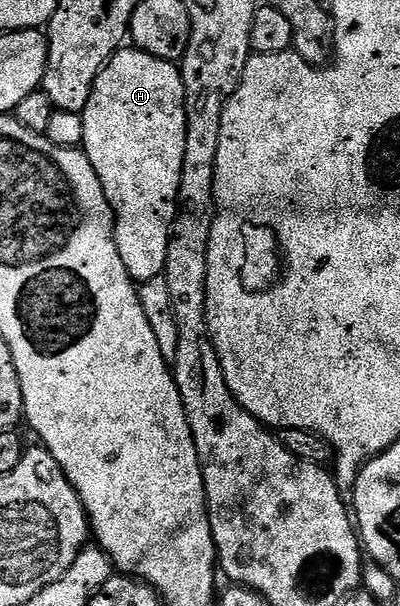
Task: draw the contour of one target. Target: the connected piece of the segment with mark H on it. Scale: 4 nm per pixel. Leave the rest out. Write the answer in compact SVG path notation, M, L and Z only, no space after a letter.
M133 45L123 46L109 61L106 68L98 74L92 85L92 97L88 97L88 105L81 113L84 121L84 141L81 150L86 152L88 161L92 161L92 169L96 169L96 177L100 177L100 185L104 185L104 193L114 211L114 240L120 253L120 261L124 261L124 269L139 284L148 282L150 278L161 276L166 270L168 257L168 241L172 221L178 212L178 190L180 189L180 173L184 169L184 137L186 136L186 98L184 97L184 81L177 62L161 59L147 51L140 51Z

